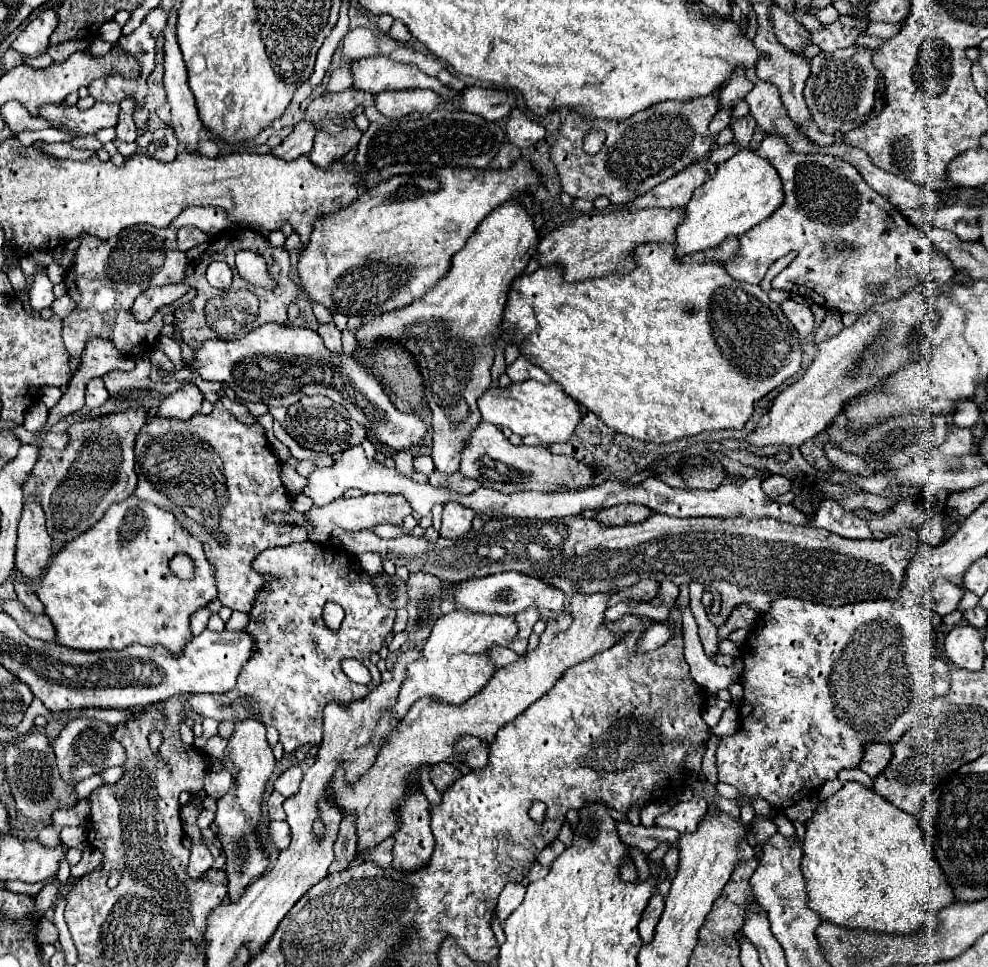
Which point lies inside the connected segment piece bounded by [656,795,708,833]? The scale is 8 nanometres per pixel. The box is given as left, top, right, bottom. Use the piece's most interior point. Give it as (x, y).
(684, 817)

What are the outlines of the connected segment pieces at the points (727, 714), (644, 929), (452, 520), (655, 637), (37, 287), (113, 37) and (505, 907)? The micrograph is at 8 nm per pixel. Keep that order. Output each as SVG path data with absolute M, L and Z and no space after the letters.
M730 707L724 711L720 723L716 727L712 727L712 735L720 735L720 737L726 737L726 735L734 735L734 731L740 727L738 723L738 711L736 707Z
M654 895L648 903L648 907L644 909L642 913L642 921L638 925L638 931L640 931L640 937L644 943L650 943L652 937L654 937L654 929L660 921L660 915L662 915L662 909L664 909L664 895Z
M446 503L444 505L444 515L442 515L440 535L448 537L448 539L462 537L464 533L470 531L474 515L476 513L472 513L470 507L460 507L460 503Z
M652 623L652 625L648 627L648 631L642 635L638 647L640 647L640 651L658 649L660 645L664 645L664 643L668 641L668 637L670 637L670 631L668 631L666 625L662 625L662 623Z
M40 273L34 275L34 283L30 285L30 307L34 311L42 311L48 309L54 303L54 293L52 293L52 283L48 279L48 275Z
M110 21L110 23L106 23L102 29L100 29L100 39L102 41L108 41L108 43L116 43L118 39L120 39L120 35L122 35L122 31L120 31L122 27L118 25L118 23L114 23L114 21Z
M508 883L504 887L498 899L498 907L496 907L496 917L500 923L504 923L510 917L510 913L522 903L524 893L526 893L526 887L522 883Z

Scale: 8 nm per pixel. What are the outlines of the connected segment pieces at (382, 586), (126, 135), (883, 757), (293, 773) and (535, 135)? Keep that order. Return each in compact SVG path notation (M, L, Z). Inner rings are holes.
M370 575L372 585L378 591L378 599L388 609L404 609L408 603L408 583L398 575Z
M124 99L120 103L120 117L118 117L118 125L116 125L116 139L132 143L136 141L136 125L132 121L132 113L134 113L134 101L132 99Z
M868 743L864 747L864 757L858 769L862 769L866 775L874 779L888 765L890 757L892 757L892 747L888 743Z
M292 765L274 781L274 789L284 797L290 797L290 795L296 795L300 781L302 781L302 769L298 765Z
M512 109L510 117L506 121L506 135L512 145L530 147L544 137L544 127L540 127L536 121L528 119L522 111Z

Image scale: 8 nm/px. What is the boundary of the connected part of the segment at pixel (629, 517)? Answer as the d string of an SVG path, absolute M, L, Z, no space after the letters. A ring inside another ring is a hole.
M620 503L616 507L604 509L596 515L596 521L604 523L604 525L632 525L632 523L642 523L644 519L648 519L652 515L652 511L648 511L648 507L640 507L636 503Z

